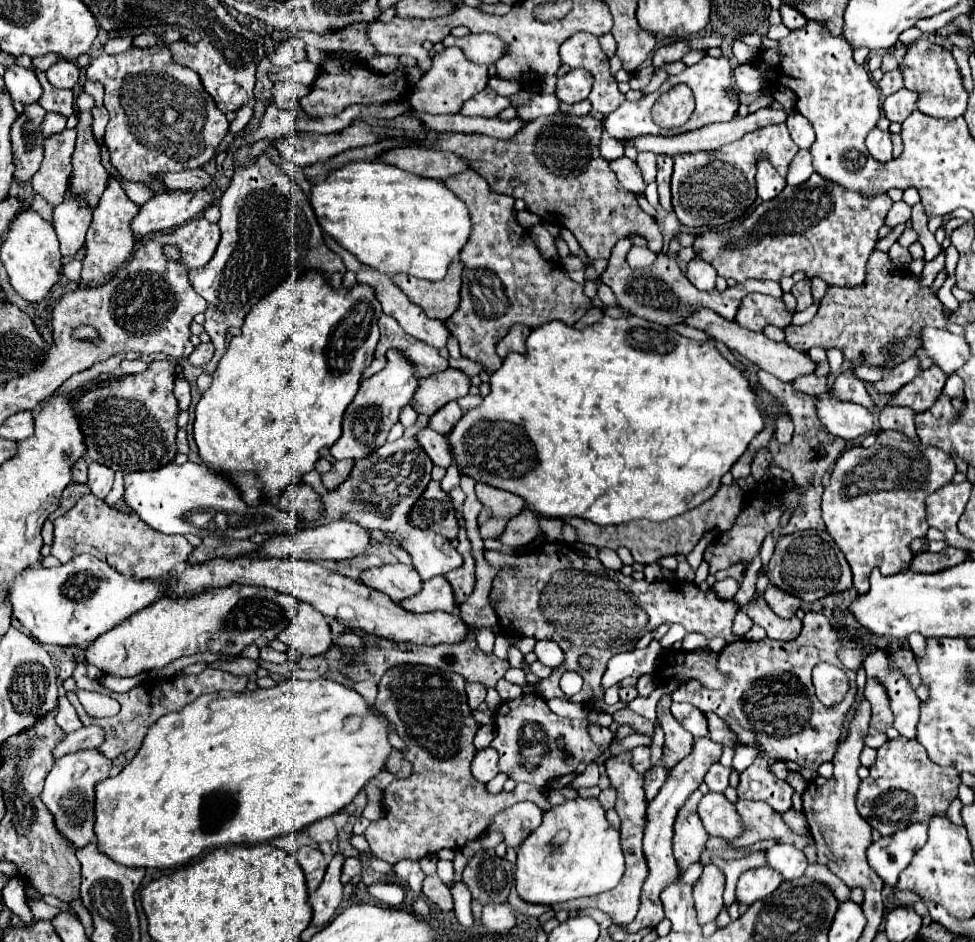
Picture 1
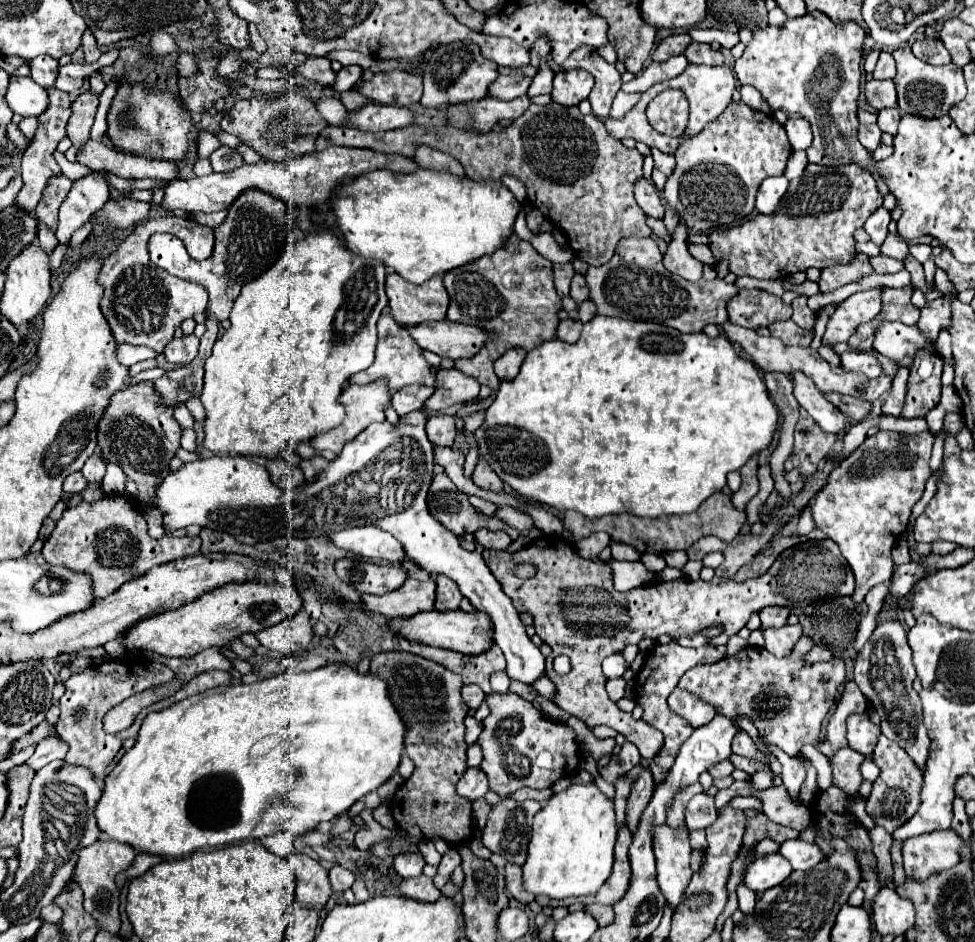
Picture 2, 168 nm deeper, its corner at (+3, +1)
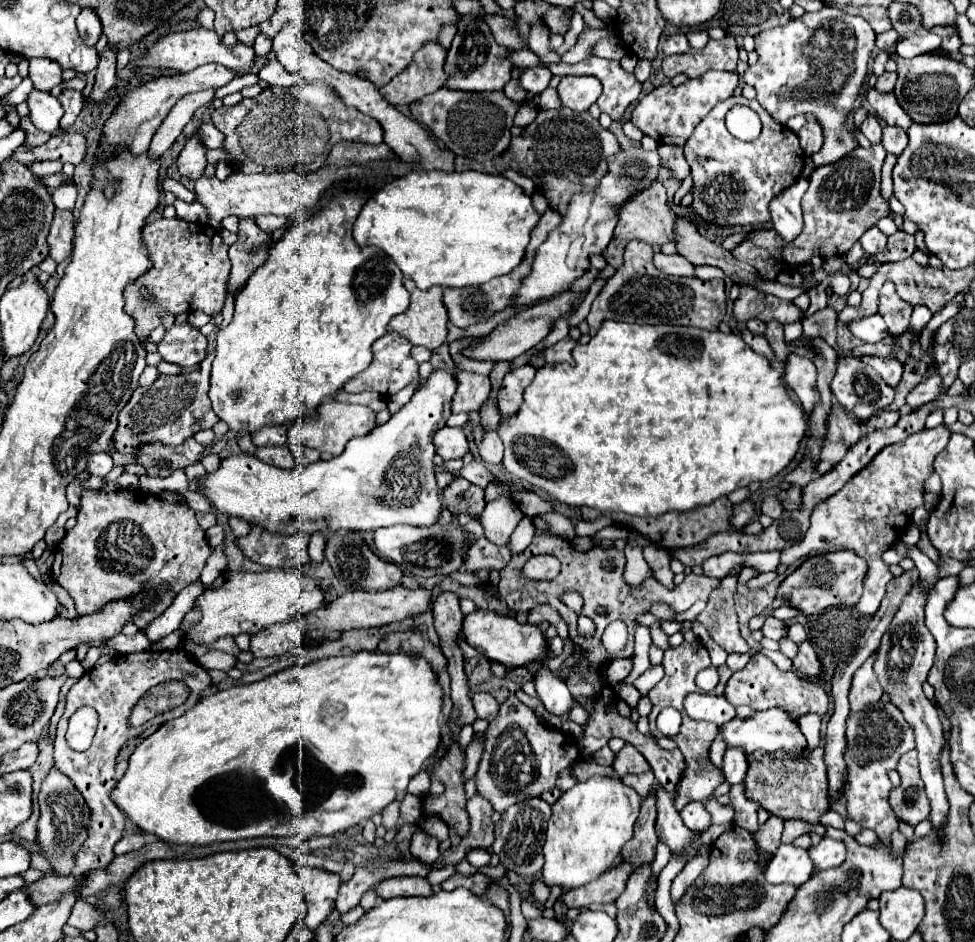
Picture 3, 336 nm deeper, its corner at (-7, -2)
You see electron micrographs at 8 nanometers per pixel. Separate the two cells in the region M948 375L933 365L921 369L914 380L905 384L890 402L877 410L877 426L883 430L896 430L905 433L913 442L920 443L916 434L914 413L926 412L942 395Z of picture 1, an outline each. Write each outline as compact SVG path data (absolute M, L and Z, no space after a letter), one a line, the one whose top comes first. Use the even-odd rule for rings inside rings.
M936 365L921 369L916 378L899 389L890 400L894 405L911 407L913 413L926 412L942 395L947 377Z
M890 401L877 410L876 416L878 428L903 432L913 442L920 443L916 434L914 413L911 407L894 405Z

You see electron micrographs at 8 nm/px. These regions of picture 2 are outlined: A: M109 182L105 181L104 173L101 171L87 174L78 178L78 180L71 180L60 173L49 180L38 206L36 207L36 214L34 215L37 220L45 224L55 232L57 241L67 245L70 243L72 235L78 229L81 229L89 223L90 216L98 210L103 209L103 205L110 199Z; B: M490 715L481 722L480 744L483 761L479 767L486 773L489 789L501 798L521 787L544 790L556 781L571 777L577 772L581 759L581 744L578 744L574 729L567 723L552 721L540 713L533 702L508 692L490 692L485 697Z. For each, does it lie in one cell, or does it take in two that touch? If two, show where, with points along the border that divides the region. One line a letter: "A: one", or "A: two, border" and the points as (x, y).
A: two, border (73, 180), (71, 187), (59, 206), (55, 231)
B: one

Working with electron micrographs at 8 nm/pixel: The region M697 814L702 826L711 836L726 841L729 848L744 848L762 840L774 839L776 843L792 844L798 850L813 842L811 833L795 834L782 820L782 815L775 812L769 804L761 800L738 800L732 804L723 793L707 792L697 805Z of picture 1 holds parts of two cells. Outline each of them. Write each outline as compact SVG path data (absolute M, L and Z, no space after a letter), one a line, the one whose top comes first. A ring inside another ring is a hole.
M707 792L697 805L697 814L702 826L711 836L733 840L742 832L741 819L735 804L723 793Z
M738 800L735 803L741 819L742 832L733 840L726 840L729 848L744 848L762 840L774 839L776 843L792 844L798 850L813 842L811 833L795 834L769 804L761 800Z

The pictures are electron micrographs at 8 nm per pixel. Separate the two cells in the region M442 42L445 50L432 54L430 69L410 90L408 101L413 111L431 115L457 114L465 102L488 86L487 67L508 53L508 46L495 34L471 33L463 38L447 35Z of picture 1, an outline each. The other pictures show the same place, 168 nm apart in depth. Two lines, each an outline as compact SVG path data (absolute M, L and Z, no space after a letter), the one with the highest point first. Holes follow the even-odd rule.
M471 33L463 38L447 35L442 41L445 47L459 47L474 64L489 66L500 61L508 53L508 46L495 34Z
M445 47L440 54L432 54L428 72L410 90L408 101L413 111L431 115L457 114L469 99L488 86L489 76L485 65L474 64L459 47Z

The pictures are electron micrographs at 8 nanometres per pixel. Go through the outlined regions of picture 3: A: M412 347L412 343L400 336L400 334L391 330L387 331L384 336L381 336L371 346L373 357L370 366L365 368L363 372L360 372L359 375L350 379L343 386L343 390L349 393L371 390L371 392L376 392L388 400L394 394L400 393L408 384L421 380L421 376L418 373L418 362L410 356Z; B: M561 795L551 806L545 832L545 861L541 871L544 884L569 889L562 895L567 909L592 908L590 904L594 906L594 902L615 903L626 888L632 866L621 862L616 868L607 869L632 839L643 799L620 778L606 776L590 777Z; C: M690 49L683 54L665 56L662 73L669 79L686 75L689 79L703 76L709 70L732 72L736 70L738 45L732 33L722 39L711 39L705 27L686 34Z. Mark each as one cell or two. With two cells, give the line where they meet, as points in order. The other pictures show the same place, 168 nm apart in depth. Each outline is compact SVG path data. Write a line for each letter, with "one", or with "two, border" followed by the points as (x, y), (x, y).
A: one
B: two, border (606, 871), (583, 886), (569, 889)
C: two, border (710, 38), (702, 47), (690, 49)

